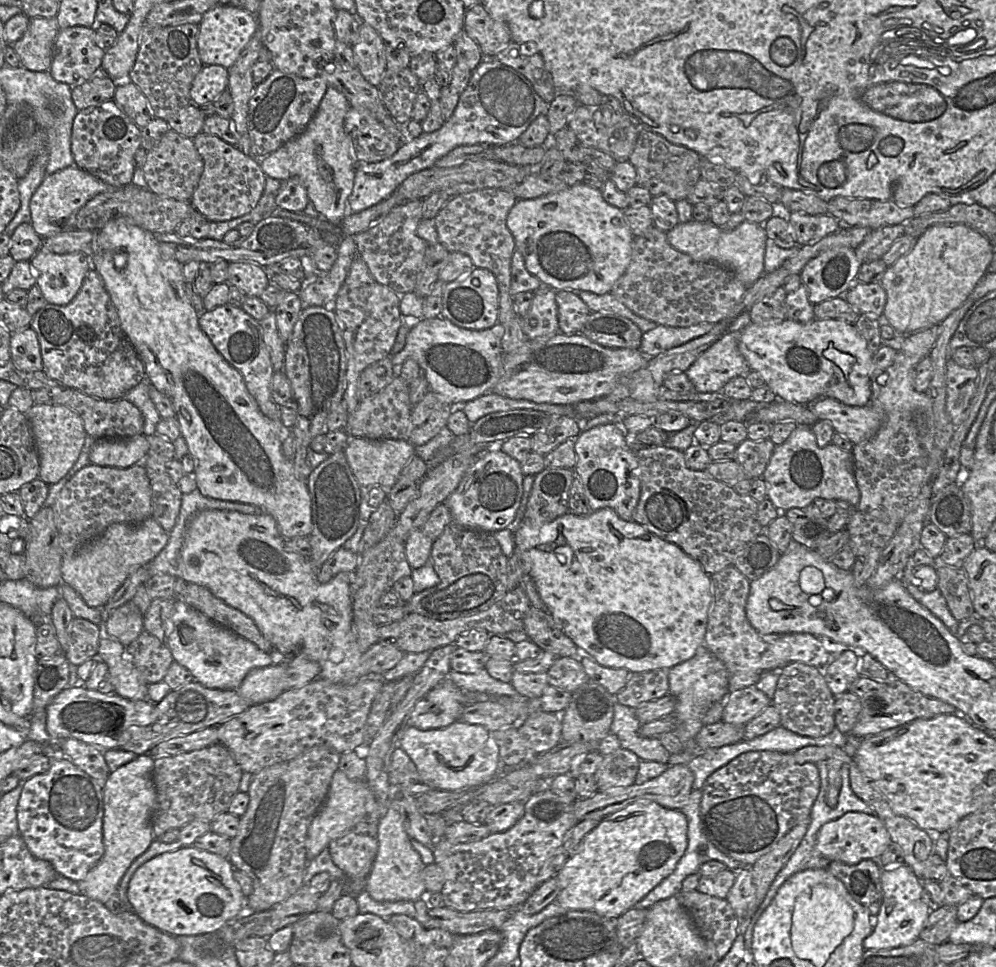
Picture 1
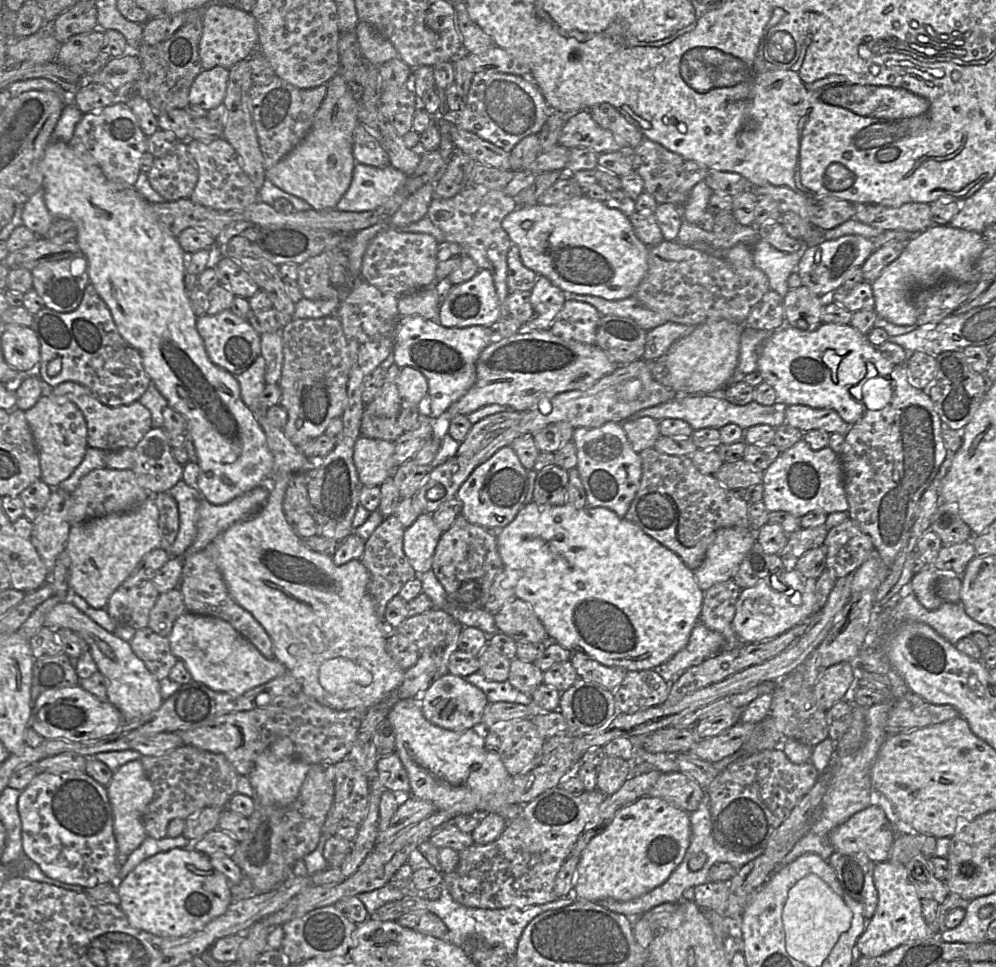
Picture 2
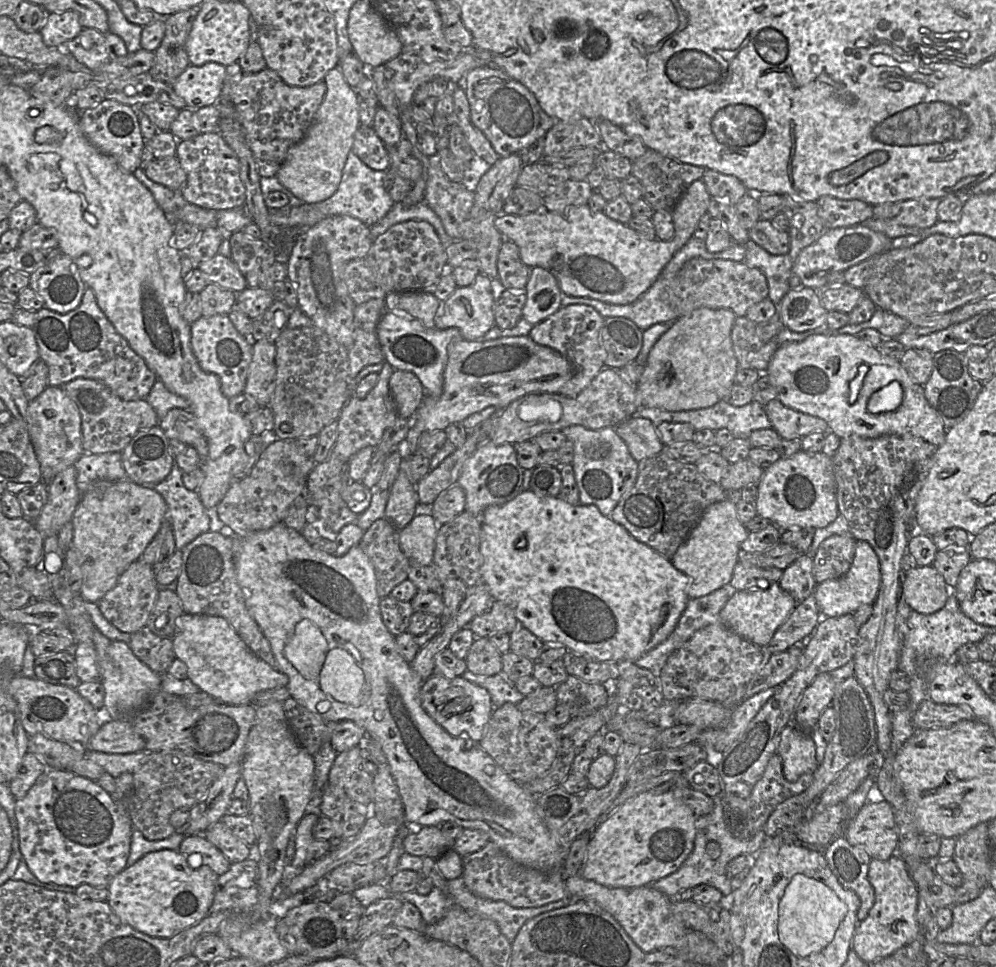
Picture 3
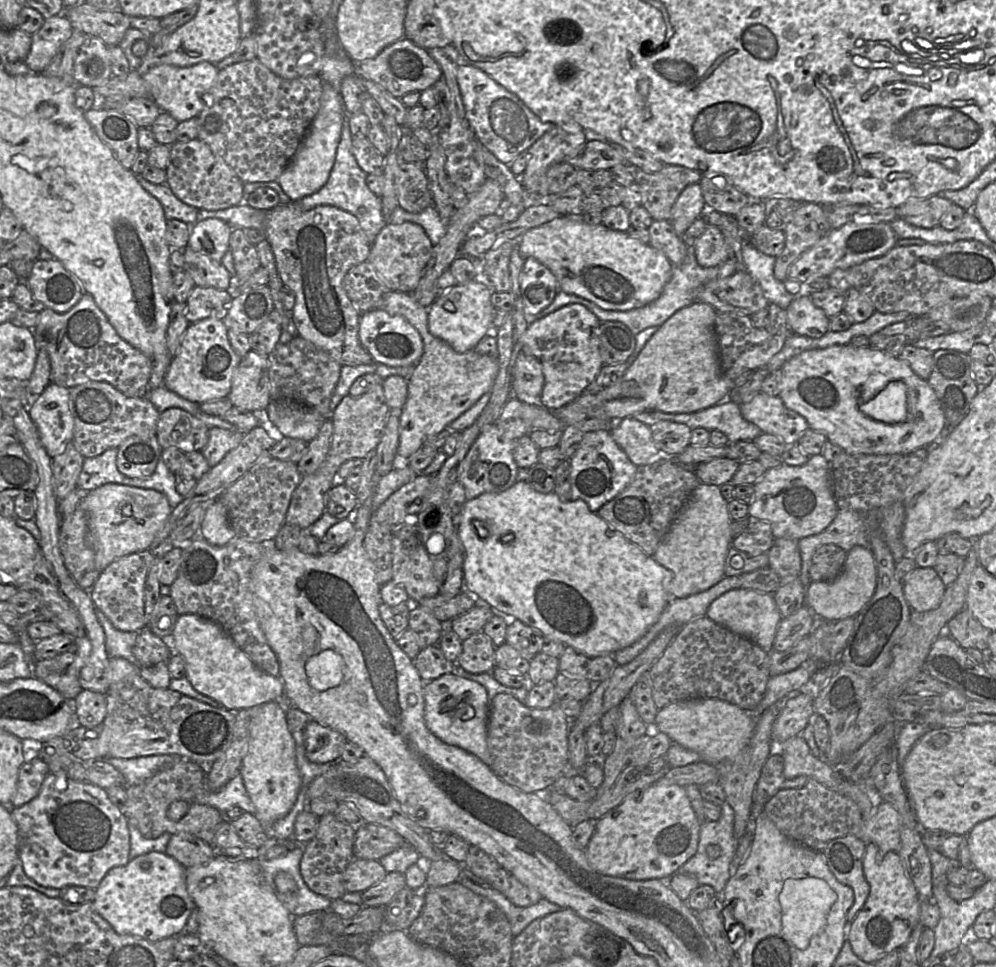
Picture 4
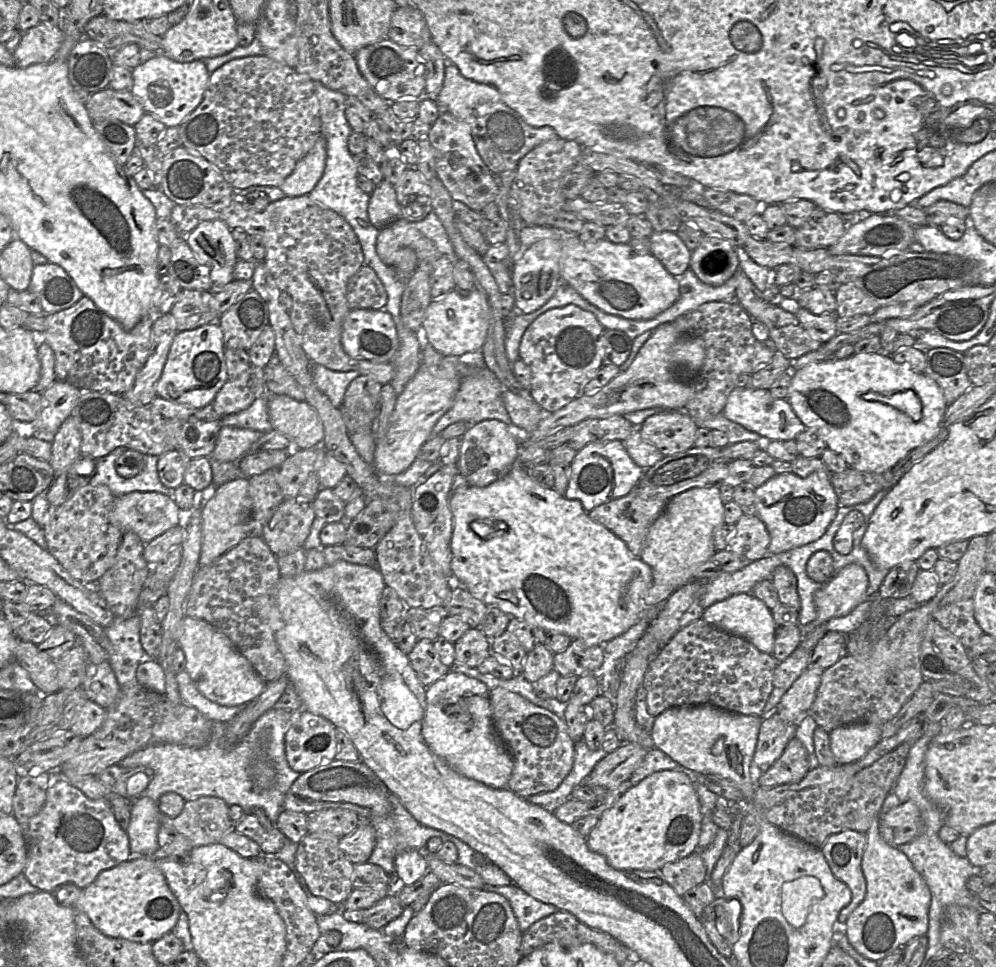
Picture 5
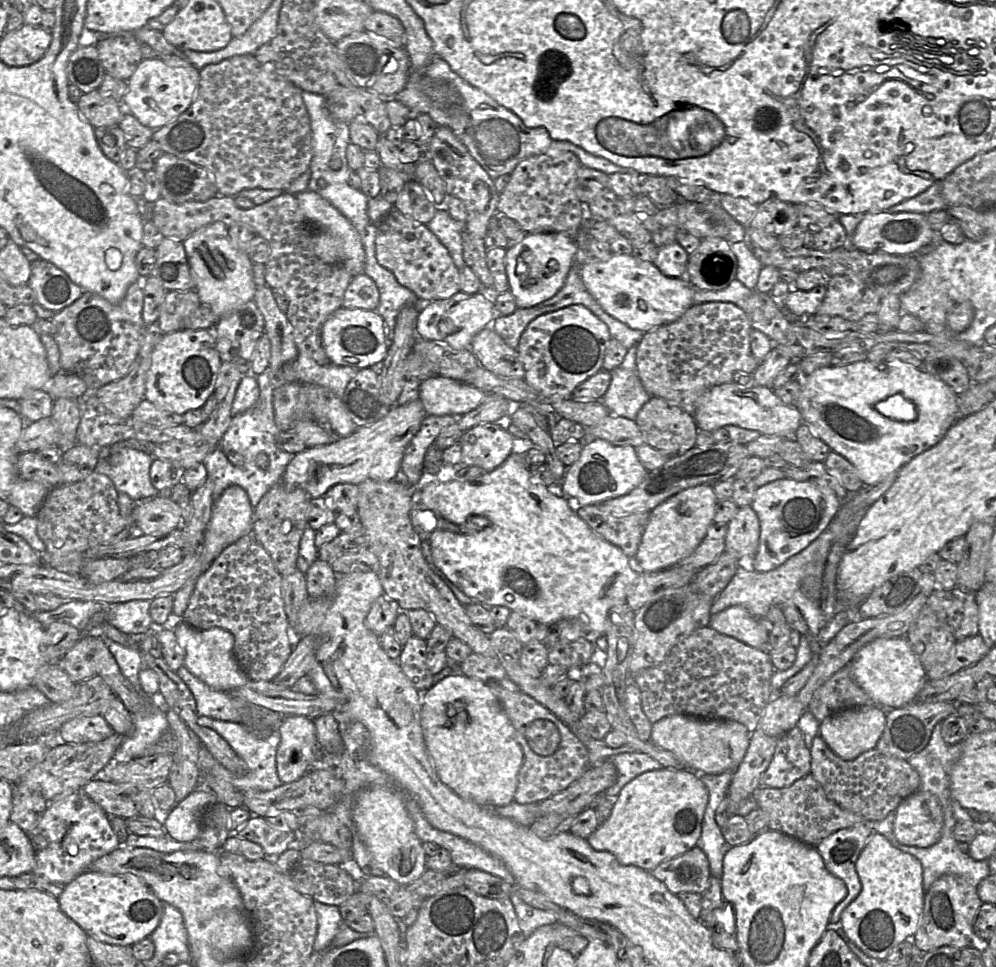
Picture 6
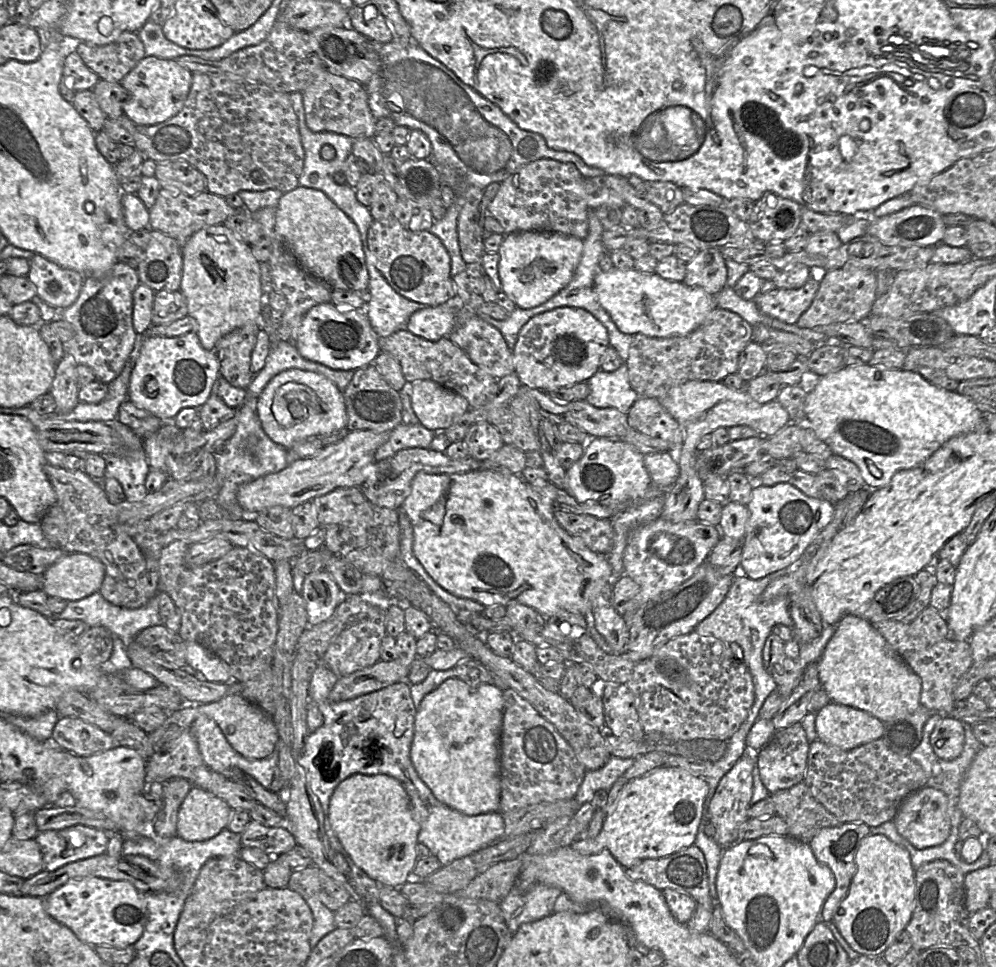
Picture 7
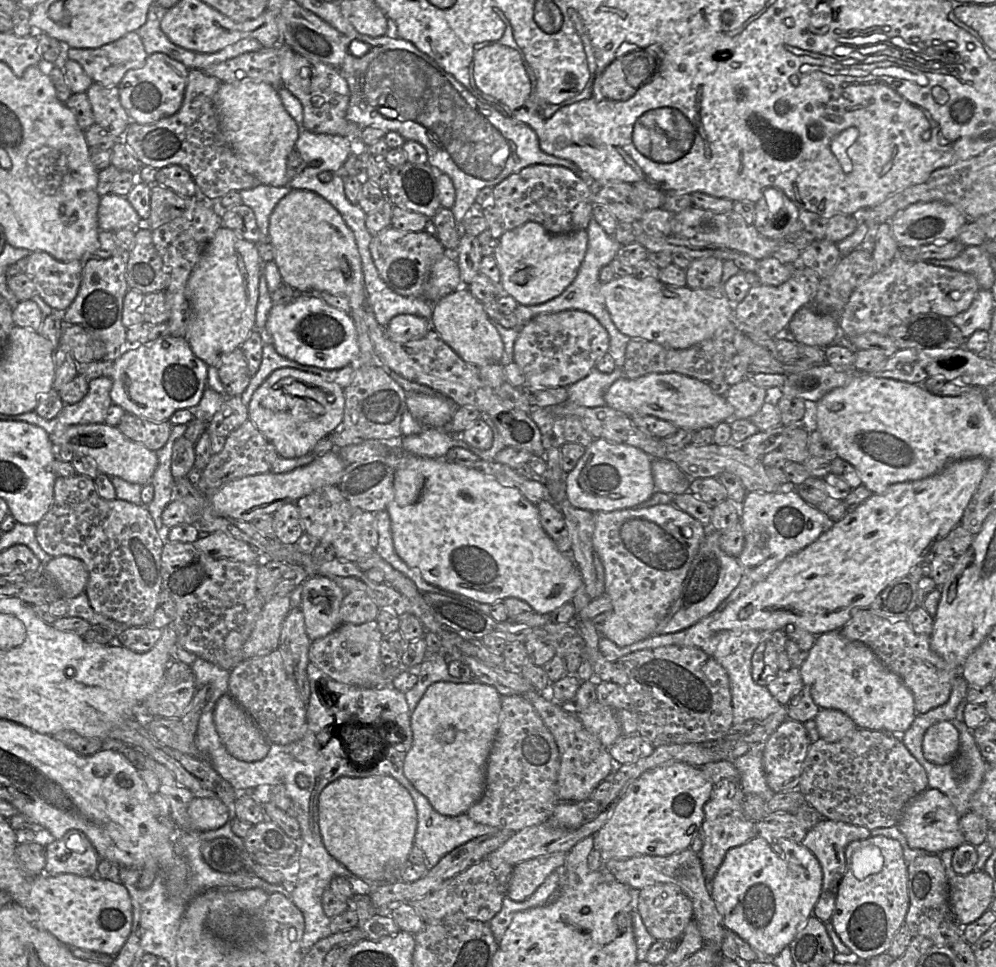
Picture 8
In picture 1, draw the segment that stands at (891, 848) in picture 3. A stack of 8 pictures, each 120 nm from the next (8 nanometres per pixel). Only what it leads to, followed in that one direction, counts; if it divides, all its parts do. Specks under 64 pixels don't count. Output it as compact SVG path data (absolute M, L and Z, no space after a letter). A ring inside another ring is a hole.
M848 812L820 828L816 840L816 849L830 861L854 865L862 860L878 860L890 843L890 836L876 815Z

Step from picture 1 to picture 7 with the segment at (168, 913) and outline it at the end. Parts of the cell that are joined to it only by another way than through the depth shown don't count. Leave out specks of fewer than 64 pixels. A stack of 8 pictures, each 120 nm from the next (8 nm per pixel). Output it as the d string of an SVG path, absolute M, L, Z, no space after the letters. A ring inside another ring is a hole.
M85 876L71 878L44 898L45 911L69 928L79 940L92 946L126 948L142 935L147 907L141 893L129 882Z

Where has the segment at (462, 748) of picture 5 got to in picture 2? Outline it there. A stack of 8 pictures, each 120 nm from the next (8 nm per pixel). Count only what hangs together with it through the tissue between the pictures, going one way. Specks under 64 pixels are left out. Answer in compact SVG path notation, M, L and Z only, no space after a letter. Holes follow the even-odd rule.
M449 672L435 678L419 697L419 704L425 718L442 728L462 732L479 728L488 700L482 690L467 682L463 677Z

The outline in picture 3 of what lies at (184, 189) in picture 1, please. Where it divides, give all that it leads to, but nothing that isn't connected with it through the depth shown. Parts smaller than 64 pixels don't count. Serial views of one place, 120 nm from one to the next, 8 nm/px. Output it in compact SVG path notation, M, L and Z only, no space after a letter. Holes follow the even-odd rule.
M176 155L162 159L154 158L145 168L144 173L153 182L174 191L180 191L187 180L187 175Z

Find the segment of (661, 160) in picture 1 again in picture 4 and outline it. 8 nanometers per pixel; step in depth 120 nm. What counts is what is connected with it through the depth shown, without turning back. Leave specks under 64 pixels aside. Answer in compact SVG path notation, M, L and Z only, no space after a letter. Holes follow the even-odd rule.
M665 165L660 171L647 173L636 169L635 182L640 186L642 206L653 220L670 220L671 210L682 190L699 183L702 175L695 170Z

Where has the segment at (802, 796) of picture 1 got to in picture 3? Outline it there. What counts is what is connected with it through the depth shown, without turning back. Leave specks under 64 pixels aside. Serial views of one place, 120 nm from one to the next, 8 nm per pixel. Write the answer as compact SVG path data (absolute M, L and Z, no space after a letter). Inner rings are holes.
M774 754L768 761L761 779L755 784L747 798L741 798L733 793L723 791L722 800L724 820L731 833L741 839L748 840L763 830L775 808L788 798L804 792L813 782L814 773L803 774L797 781L789 782L783 775L783 764L779 754Z

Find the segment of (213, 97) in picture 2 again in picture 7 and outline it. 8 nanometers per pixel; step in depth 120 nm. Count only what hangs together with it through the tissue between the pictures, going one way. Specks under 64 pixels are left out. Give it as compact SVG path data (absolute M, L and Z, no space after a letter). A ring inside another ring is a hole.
M145 56L120 82L125 90L123 113L136 125L154 125L170 119L183 108L192 76L175 60Z

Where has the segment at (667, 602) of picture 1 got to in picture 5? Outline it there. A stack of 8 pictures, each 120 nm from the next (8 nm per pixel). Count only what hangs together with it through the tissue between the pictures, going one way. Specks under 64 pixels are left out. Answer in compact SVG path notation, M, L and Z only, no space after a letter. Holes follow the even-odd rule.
M518 457L517 460L512 465L510 471L503 478L489 484L488 486L484 487L470 486L465 491L452 492L449 498L449 507L453 515L453 535L451 538L451 545L450 545L452 552L452 560L451 560L452 577L457 581L458 584L465 587L471 593L472 596L483 601L489 608L498 608L502 612L511 616L512 618L517 618L519 620L526 621L529 624L532 624L534 626L543 629L545 632L555 631L558 633L566 634L570 636L572 639L580 639L587 646L595 646L600 645L602 643L606 643L628 631L633 625L635 625L640 620L640 614L646 607L644 601L645 593L648 590L648 588L653 584L653 576L650 567L646 563L644 563L640 558L634 556L631 553L631 551L627 548L625 542L622 539L620 539L617 535L615 535L604 525L592 520L589 517L588 512L583 508L582 503L578 499L567 499L563 495L559 494L555 489L545 488L541 486L538 482L536 482L534 479L532 479L529 476L526 469L524 468L523 464L518 460ZM473 521L483 523L484 525L498 526L499 530L489 535L479 535L476 532L474 532L471 528L470 524Z

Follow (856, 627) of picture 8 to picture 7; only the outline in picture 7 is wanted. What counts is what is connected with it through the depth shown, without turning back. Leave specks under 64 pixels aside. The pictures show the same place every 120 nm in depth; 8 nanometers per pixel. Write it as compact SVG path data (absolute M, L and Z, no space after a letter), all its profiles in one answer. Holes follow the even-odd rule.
M883 620L871 623L886 639L893 650L921 678L920 705L948 716L955 707L954 688L959 679L973 664L970 641L944 639L934 644L909 634L909 624L901 620Z

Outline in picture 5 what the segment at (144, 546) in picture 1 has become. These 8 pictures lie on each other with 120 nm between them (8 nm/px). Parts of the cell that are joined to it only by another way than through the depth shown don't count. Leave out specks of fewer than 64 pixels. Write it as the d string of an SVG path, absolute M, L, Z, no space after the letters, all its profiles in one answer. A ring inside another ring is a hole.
M134 491L116 496L110 512L110 523L122 531L136 533L143 543L148 543L184 520L182 511L171 497L158 492Z

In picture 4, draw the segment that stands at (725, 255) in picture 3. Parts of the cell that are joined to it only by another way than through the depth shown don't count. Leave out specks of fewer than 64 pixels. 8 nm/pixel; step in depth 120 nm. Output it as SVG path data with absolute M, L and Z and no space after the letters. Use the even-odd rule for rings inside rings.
M689 246L683 262L680 265L672 267L672 276L670 280L667 282L667 284L664 286L661 295L656 300L646 304L645 306L634 308L628 311L605 310L587 299L576 296L574 294L566 293L563 290L559 289L555 295L554 300L548 307L546 307L544 310L542 310L540 313L536 315L527 316L527 323L530 324L535 320L540 319L541 317L546 316L547 314L567 304L579 303L587 307L593 314L595 314L598 317L598 319L601 322L603 321L622 322L633 332L634 335L636 335L648 327L651 326L659 327L675 312L695 302L697 296L697 289L700 286L705 285L709 281L730 276L736 271L737 270L735 264L730 259L726 260L724 263L715 267L708 267L708 268L701 267L696 260L694 248L692 246Z

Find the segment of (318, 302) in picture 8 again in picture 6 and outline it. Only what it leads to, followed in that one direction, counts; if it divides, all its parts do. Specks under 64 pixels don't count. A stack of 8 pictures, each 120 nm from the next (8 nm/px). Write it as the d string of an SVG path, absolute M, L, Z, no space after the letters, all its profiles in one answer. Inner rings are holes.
M339 308L322 326L323 348L334 365L353 368L377 368L387 353L383 318L376 312Z

